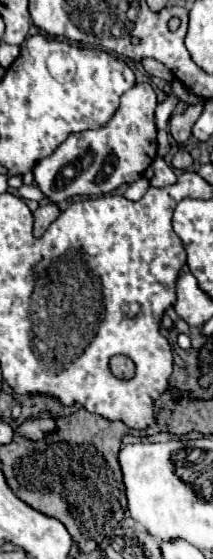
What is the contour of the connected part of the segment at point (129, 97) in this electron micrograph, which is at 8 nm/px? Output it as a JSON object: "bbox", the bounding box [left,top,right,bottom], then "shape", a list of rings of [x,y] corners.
{"bbox":[33,83,157,203],"shape":[[[149,83],[135,85],[121,97],[121,105],[113,119],[95,131],[69,135],[53,155],[33,167],[35,185],[51,203],[63,203],[71,197],[107,195],[121,185],[131,185],[143,177],[145,169],[157,157],[157,127],[155,127],[157,97]]]}

